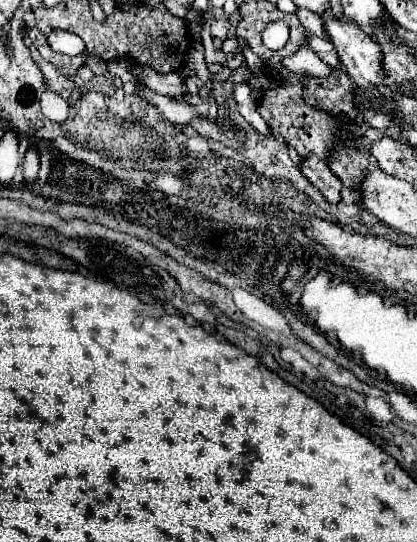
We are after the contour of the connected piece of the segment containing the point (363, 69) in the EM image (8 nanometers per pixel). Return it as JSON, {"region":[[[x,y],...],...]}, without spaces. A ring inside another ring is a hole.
{"region":[[[324,18],[324,28],[338,50],[344,70],[354,78],[360,88],[384,86],[386,72],[382,68],[382,48],[370,38],[362,38],[346,18]]]}

